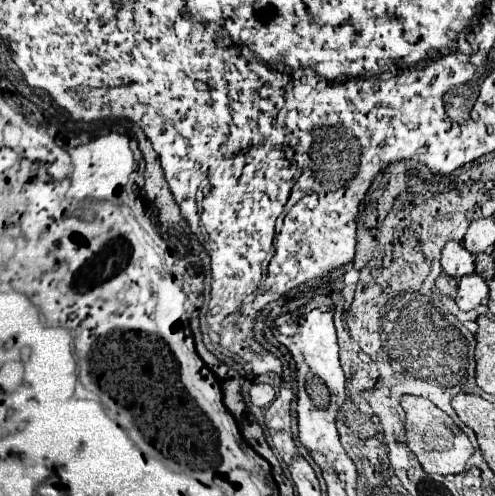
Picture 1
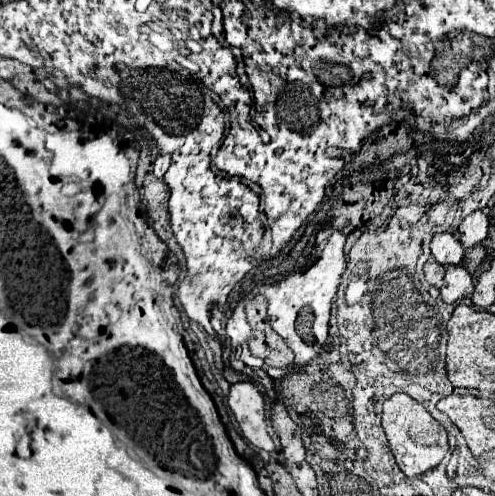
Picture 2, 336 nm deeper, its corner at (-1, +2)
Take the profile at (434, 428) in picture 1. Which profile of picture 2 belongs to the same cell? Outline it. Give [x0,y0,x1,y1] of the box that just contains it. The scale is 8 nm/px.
[383,394,447,476]

